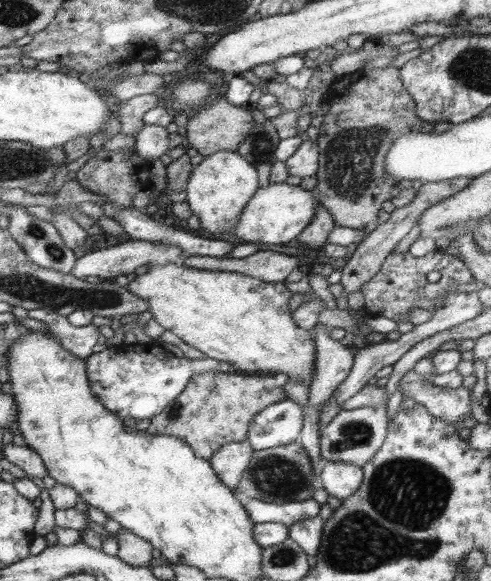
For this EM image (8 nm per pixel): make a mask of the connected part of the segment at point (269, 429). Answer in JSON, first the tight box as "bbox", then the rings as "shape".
{"bbox":[246,400,302,450],"shape":[[[280,400],[278,403],[268,405],[268,407],[262,409],[262,411],[249,422],[246,442],[251,443],[255,450],[275,448],[298,441],[302,427],[302,407],[299,407],[294,401],[286,402]]]}

